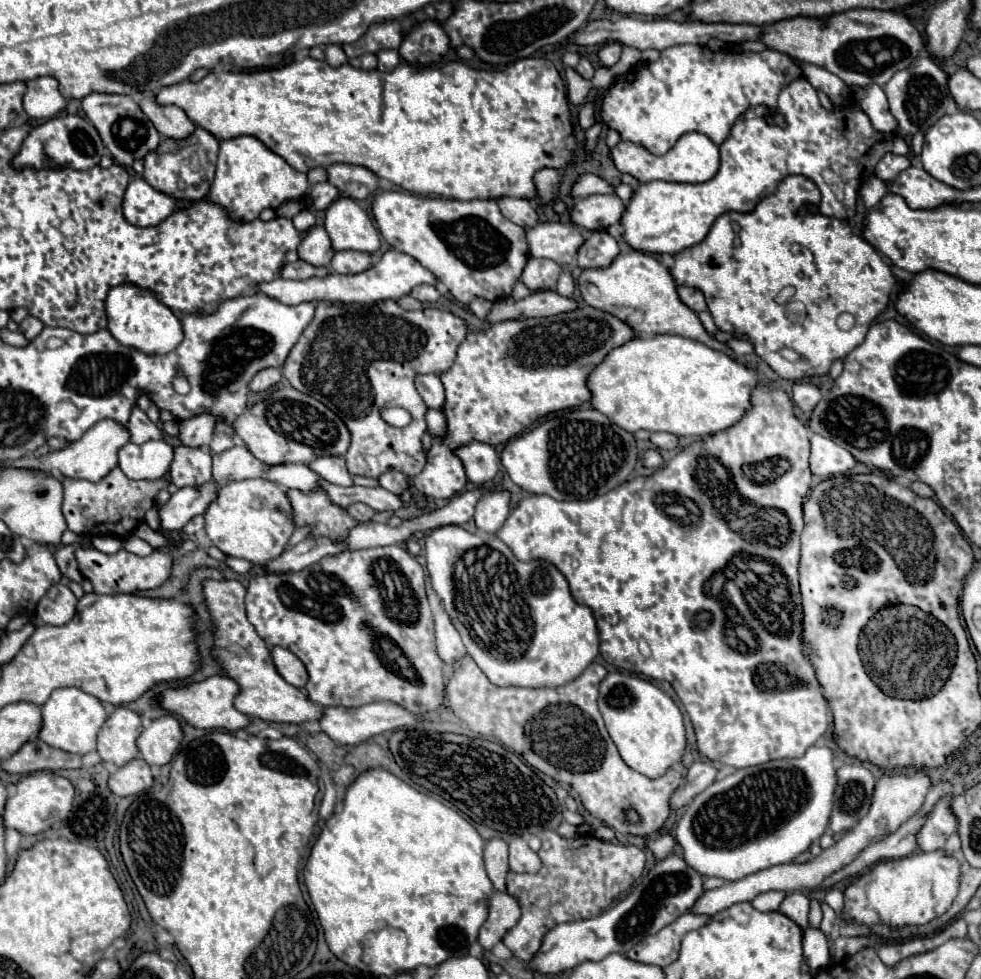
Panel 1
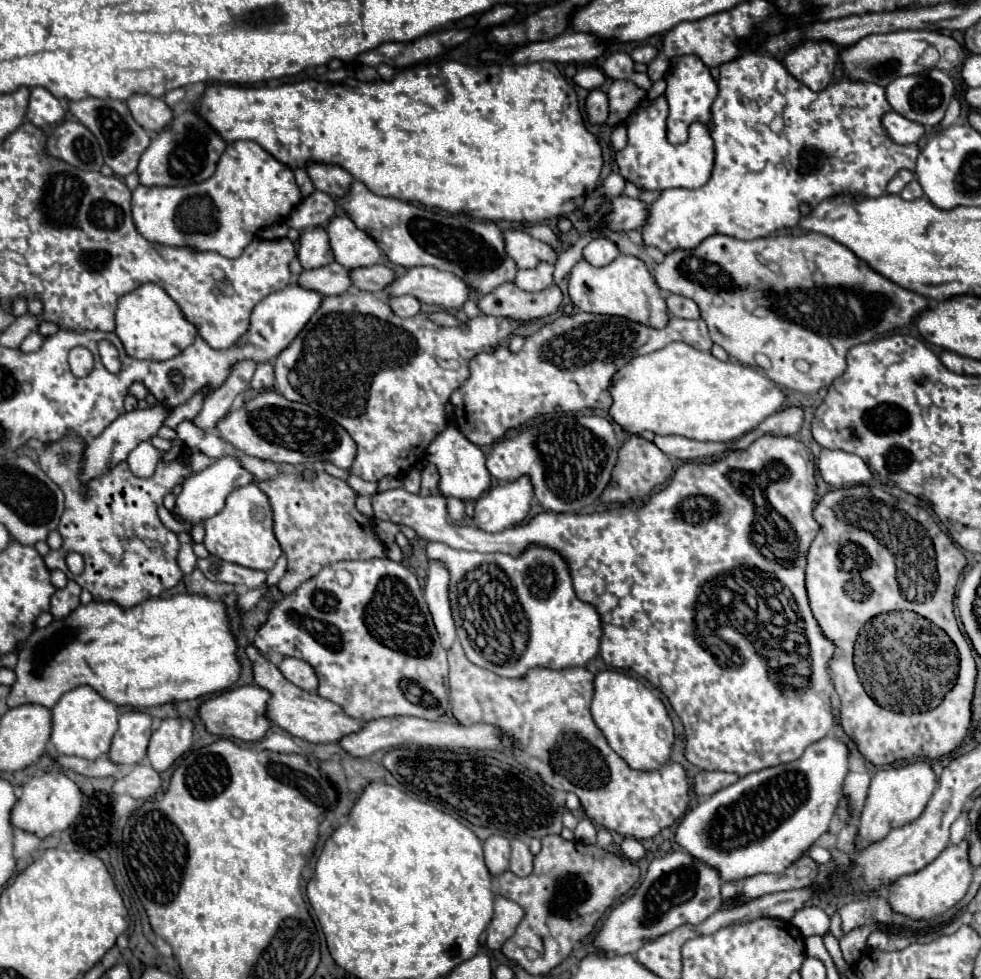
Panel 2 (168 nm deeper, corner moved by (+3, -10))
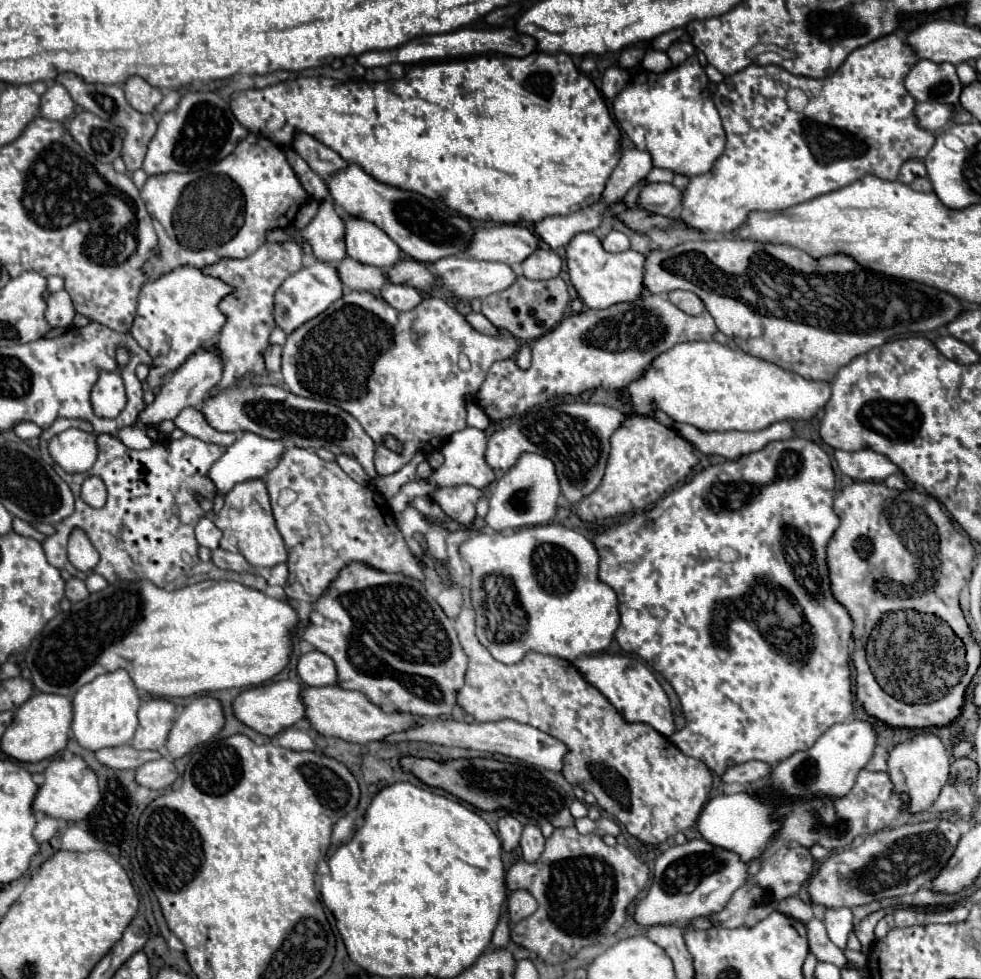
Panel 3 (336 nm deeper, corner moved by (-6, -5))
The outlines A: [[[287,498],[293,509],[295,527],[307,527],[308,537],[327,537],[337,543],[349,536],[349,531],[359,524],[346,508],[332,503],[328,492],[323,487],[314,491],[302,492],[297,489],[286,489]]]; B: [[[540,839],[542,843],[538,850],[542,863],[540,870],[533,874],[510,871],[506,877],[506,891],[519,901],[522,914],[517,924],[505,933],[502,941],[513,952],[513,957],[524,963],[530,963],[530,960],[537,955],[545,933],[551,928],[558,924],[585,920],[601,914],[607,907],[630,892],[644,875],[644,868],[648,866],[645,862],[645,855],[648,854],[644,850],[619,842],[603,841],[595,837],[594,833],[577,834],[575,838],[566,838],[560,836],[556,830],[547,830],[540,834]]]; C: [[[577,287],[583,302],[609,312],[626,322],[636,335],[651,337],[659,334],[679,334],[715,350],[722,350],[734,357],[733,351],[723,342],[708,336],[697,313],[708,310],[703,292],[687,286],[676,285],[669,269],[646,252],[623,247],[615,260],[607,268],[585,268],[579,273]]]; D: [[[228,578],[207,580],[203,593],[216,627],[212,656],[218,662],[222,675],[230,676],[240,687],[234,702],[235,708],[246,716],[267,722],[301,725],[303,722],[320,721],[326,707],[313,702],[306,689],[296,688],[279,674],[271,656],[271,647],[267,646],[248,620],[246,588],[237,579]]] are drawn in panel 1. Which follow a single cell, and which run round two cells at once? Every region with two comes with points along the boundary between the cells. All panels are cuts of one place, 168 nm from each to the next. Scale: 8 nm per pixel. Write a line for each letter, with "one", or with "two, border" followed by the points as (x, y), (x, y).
A: one
B: one
C: two, border (676, 285), (678, 297), (696, 313)
D: one

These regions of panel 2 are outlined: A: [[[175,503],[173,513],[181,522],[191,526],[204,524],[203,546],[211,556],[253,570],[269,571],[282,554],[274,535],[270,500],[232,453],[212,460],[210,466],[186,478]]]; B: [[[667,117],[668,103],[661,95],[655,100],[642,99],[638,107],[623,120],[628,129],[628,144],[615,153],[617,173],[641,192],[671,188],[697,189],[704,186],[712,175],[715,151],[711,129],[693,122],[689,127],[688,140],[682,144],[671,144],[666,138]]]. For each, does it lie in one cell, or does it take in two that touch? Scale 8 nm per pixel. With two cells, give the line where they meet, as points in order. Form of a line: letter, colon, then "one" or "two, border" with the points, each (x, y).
A: two, border (252, 482), (236, 487), (225, 498), (221, 509), (208, 517), (203, 523)
B: one

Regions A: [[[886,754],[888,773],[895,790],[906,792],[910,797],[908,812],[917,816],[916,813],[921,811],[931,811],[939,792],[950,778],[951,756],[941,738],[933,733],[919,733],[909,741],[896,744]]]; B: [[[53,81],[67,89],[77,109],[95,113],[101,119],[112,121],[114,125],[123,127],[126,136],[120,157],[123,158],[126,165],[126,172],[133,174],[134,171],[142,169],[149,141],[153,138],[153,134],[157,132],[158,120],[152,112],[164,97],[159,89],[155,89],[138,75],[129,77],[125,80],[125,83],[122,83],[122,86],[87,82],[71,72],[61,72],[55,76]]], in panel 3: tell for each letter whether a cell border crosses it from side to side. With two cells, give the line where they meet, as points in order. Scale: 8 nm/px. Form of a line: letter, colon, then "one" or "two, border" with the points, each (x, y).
A: one
B: two, border (122, 86), (126, 100), (135, 109), (151, 114)

